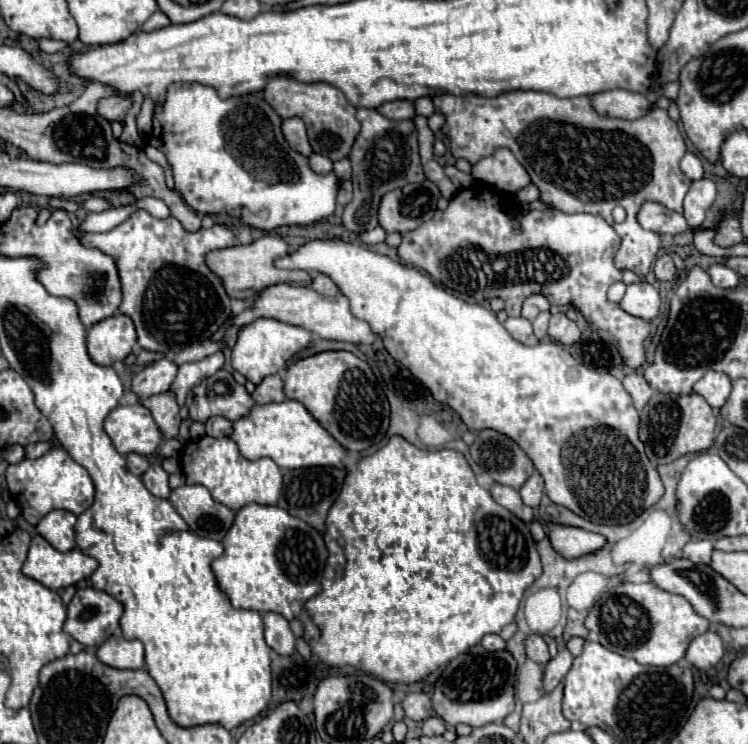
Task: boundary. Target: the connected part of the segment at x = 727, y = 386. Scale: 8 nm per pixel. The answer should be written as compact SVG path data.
M708 371L694 385L694 393L702 395L712 409L720 409L722 403L726 403L726 399L730 397L730 391L732 391L730 377L726 373L718 373L718 371Z

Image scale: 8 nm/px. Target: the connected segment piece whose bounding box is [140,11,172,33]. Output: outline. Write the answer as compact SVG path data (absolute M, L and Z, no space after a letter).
M156 11L140 29L144 33L150 33L150 31L156 31L156 29L162 29L162 27L168 27L168 25L172 25L172 21L162 11Z

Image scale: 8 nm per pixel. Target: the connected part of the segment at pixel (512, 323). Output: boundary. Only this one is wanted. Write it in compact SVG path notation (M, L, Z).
M508 317L504 321L504 327L522 345L536 345L538 343L538 339L532 333L532 323L528 319L524 319L524 317Z

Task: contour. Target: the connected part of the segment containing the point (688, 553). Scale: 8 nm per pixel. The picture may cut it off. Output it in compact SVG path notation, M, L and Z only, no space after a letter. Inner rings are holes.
M688 541L686 547L682 549L682 557L690 559L692 563L710 565L712 551L714 551L714 547L712 547L710 541Z

